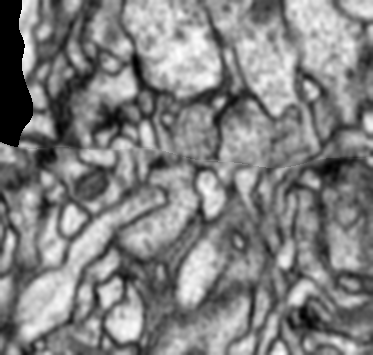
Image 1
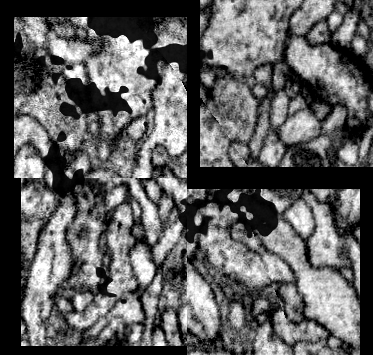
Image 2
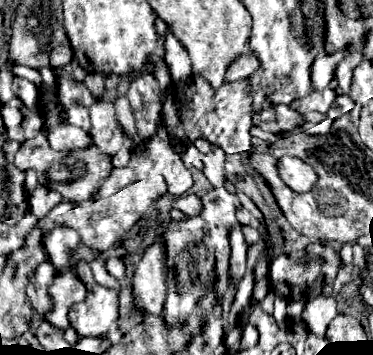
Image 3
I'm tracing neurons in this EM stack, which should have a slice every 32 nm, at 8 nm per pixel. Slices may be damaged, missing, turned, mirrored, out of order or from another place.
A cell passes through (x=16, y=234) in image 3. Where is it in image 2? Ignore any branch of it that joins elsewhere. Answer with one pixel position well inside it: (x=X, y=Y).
(x=324, y=246)

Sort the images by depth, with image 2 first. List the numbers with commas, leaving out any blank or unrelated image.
2, 1, 3

